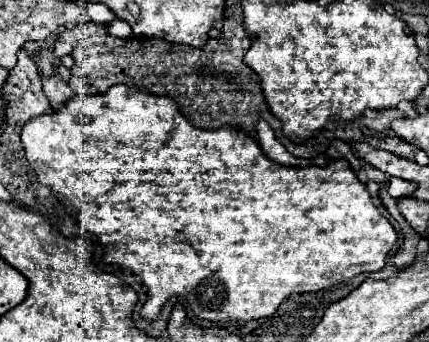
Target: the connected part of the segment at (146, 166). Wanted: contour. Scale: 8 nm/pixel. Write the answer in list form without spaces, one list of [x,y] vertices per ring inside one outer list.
[[[115,85],[107,93],[75,95],[59,111],[27,121],[21,131],[21,141],[27,153],[27,161],[35,169],[39,183],[49,185],[55,195],[67,197],[71,205],[77,209],[77,213],[81,215],[81,223],[87,227],[87,231],[99,237],[101,245],[113,245],[113,247],[105,247],[105,261],[117,263],[141,275],[143,283],[147,285],[147,301],[139,313],[141,313],[141,319],[145,321],[157,319],[161,307],[171,297],[185,299],[191,311],[195,313],[195,317],[207,319],[207,321],[251,321],[259,317],[269,317],[293,293],[321,291],[321,289],[339,285],[345,279],[351,279],[359,273],[379,271],[385,265],[385,255],[397,243],[397,233],[393,225],[389,223],[387,217],[383,217],[377,211],[365,185],[353,175],[345,159],[329,159],[324,167],[277,165],[269,161],[259,149],[259,143],[255,139],[247,139],[243,131],[235,131],[229,127],[221,127],[213,131],[197,129],[187,121],[187,117],[179,111],[173,99],[153,97],[153,95],[147,95],[147,91],[135,91],[133,87]]]

